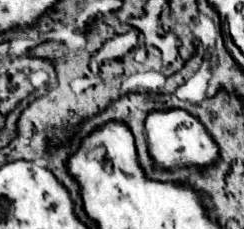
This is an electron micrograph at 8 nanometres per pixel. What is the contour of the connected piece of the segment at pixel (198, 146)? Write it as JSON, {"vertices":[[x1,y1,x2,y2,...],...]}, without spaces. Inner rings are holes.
{"vertices":[[153,111,145,121,145,135,149,143,149,153,155,163,163,169,175,169,181,165,213,165,219,157,219,147,213,137,203,129,203,123,197,117,191,117,187,111]]}

